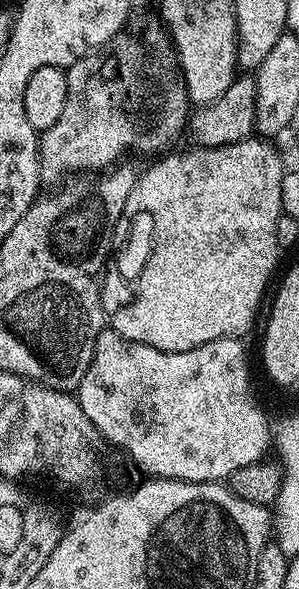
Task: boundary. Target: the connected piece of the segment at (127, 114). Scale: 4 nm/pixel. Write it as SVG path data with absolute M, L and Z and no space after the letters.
M155 26L146 28L144 35L137 39L121 38L105 59L96 59L95 54L85 55L67 68L66 106L63 107L58 121L54 121L54 125L43 131L38 139L40 177L45 184L59 184L65 177L72 177L77 173L103 172L117 161L123 160L120 158L127 151L138 149L163 152L167 143L172 143L180 134L185 134L190 118L188 90L184 88L184 81L178 70L172 40L168 38L163 26Z

